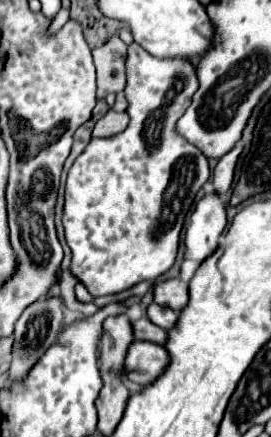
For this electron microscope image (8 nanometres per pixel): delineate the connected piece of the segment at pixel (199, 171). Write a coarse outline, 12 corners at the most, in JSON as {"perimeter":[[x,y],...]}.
{"perimeter":[[129,46],[131,122],[65,186],[71,272],[95,298],[175,262],[211,176],[175,132],[197,72]]}

